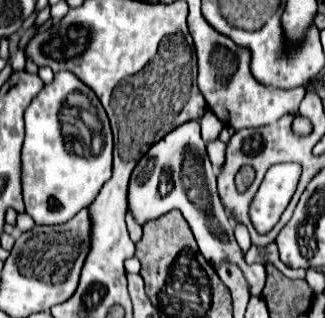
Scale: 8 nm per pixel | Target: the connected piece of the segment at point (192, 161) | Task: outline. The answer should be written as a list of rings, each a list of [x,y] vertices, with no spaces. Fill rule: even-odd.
[[[191,120],[187,124],[181,124],[167,136],[163,136],[159,142],[155,142],[147,154],[137,162],[133,168],[129,190],[127,190],[127,212],[135,218],[139,226],[143,226],[149,220],[155,220],[157,216],[163,216],[169,210],[181,210],[189,226],[193,228],[193,234],[199,238],[199,250],[211,264],[219,264],[221,260],[237,260],[237,266],[243,266],[243,254],[235,242],[233,226],[229,222],[229,216],[225,214],[225,208],[217,196],[217,182],[215,172],[209,162],[209,156],[205,152],[205,142],[199,132],[199,122]],[[163,174],[169,174],[173,182],[173,190],[161,198],[157,192],[159,178]],[[183,176],[187,176],[187,186],[193,184],[193,196],[191,190],[183,184]]]

